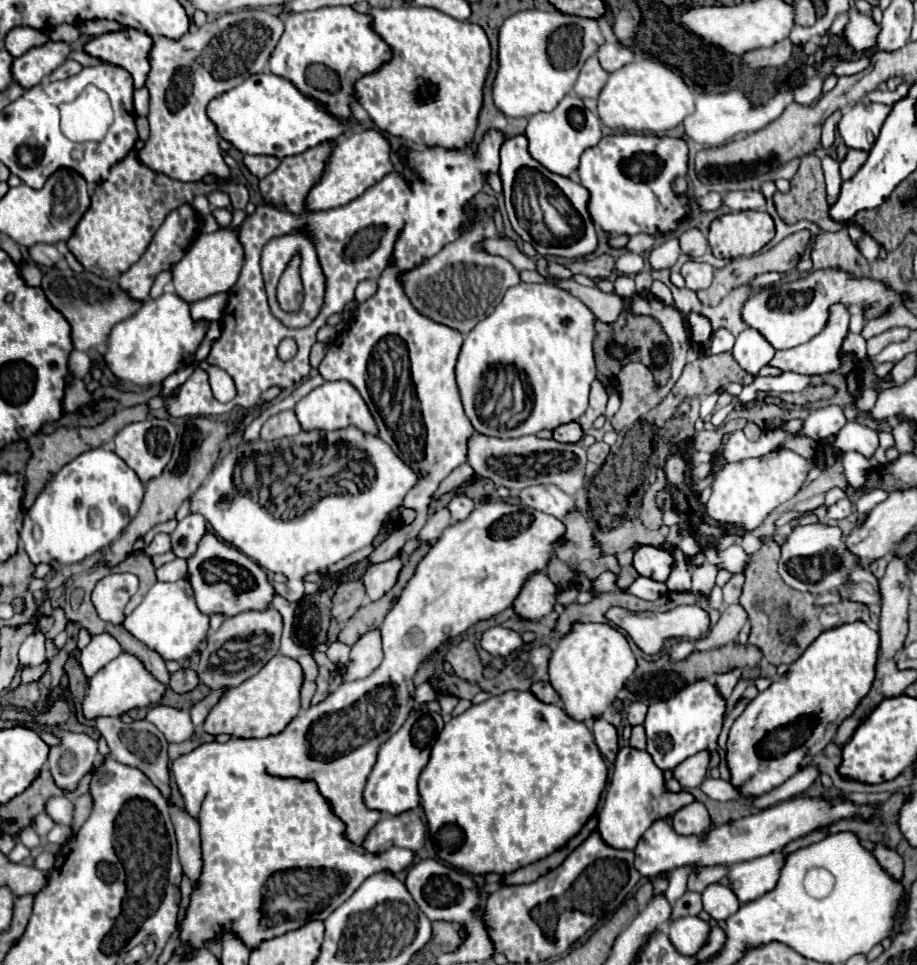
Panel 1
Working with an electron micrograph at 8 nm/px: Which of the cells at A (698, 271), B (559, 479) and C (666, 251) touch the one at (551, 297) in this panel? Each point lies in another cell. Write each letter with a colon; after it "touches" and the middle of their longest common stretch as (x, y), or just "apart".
A: apart
B: touches (502, 437)
C: apart

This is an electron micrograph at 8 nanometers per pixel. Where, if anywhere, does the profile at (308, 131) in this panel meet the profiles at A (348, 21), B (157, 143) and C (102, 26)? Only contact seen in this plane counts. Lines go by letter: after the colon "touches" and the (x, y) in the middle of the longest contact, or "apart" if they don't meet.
A: touches (307, 95)
B: touches (221, 95)
C: apart

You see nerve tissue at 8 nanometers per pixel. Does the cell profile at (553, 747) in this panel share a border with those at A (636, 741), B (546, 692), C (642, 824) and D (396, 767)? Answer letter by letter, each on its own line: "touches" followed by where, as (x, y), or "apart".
A: apart
B: touches (543, 701)
C: touches (604, 791)
D: touches (423, 769)

